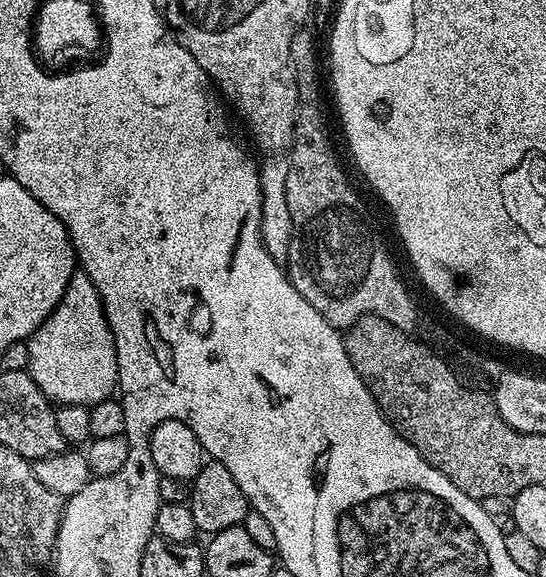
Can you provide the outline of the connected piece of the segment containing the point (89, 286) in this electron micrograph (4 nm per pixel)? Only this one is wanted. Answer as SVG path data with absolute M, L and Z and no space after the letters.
M83 272L74 273L63 300L53 314L28 339L29 365L27 371L35 384L53 404L63 406L88 406L114 397L117 384L117 352L113 343L113 333L105 318L105 306L97 295L97 286Z

